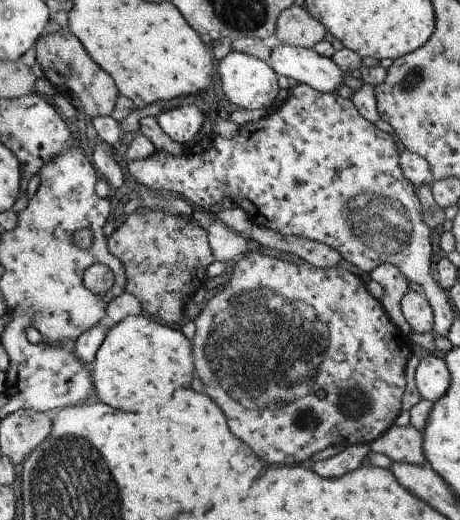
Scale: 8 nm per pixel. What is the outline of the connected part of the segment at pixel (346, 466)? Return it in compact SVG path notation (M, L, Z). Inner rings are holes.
M368 443L348 445L341 453L313 463L313 471L321 477L339 477L363 465L362 461L371 451Z

